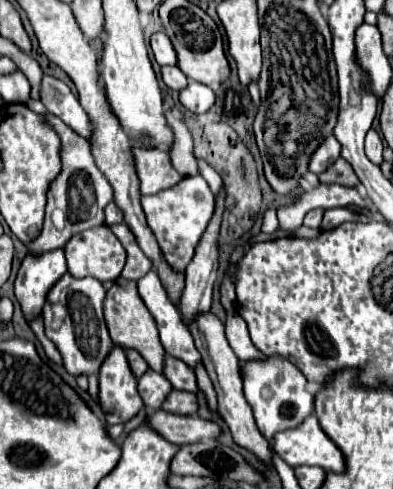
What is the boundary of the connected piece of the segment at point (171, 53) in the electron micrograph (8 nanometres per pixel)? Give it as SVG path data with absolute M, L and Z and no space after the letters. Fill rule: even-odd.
M164 30L156 32L150 40L150 46L152 46L152 52L154 52L154 58L160 66L166 66L166 64L178 64L178 54L170 42L170 38L166 36Z

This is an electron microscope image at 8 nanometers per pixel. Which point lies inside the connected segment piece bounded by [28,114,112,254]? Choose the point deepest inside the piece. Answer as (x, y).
(76, 199)

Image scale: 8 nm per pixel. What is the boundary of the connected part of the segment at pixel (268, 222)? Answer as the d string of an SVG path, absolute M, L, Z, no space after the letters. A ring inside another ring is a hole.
M268 210L268 212L264 214L262 232L266 232L266 234L274 234L274 232L278 232L278 218L276 218L276 210Z

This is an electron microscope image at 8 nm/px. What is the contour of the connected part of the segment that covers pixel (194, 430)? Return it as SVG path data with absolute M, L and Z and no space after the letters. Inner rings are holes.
M164 410L148 414L148 422L166 440L182 446L200 442L204 438L218 438L222 434L220 426L212 420L204 420L200 416L174 416Z

